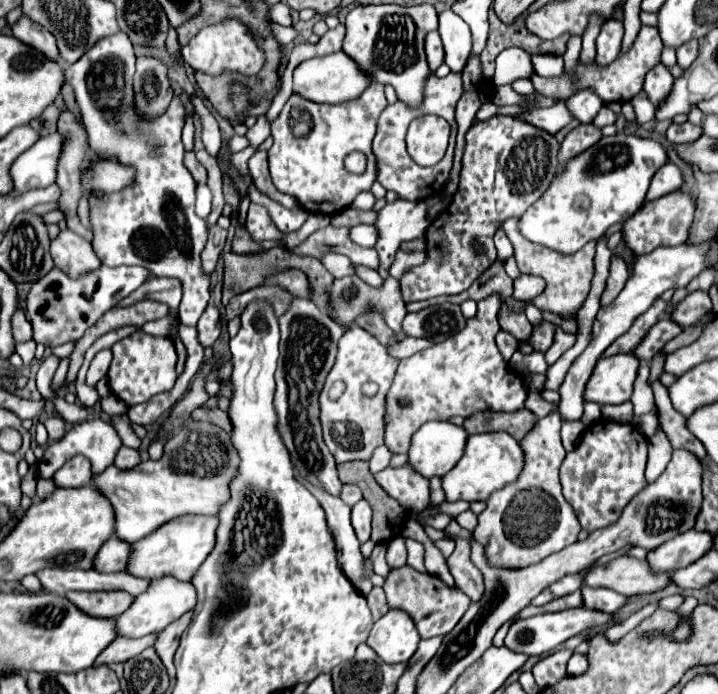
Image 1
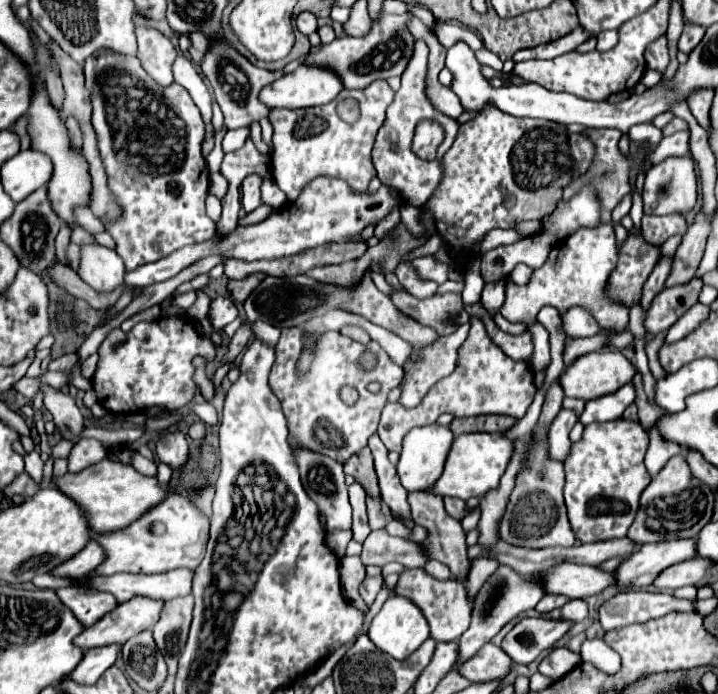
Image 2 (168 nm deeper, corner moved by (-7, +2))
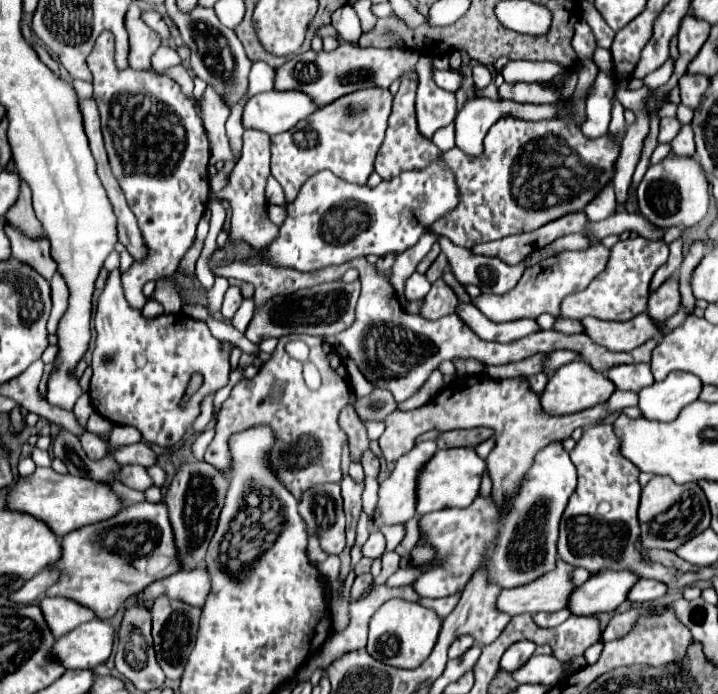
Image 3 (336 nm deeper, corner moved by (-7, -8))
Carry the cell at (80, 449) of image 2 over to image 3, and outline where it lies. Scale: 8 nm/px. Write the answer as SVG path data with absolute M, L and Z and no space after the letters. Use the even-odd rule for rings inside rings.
M84 432L80 436L80 442L82 442L82 448L84 452L92 458L92 460L100 460L106 456L108 448L106 448L106 442L98 436L98 434L92 434L92 432Z

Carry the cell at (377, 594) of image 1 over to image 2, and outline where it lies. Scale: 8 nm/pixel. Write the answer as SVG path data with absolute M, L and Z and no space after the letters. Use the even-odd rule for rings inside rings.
M368 576L368 578L364 580L364 584L360 586L360 596L364 598L366 606L372 606L372 604L374 604L380 588L382 588L382 576L374 576L374 578Z

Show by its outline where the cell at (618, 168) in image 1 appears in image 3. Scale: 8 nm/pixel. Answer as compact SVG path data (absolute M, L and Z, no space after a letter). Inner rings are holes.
M684 124L678 136L672 140L672 152L678 156L694 156L694 134L690 124Z

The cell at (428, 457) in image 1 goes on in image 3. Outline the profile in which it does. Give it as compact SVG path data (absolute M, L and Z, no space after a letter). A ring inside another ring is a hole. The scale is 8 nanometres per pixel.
M426 440L426 442L420 442L416 444L408 454L404 454L398 462L396 462L396 468L390 472L390 476L380 484L378 488L378 504L374 508L374 528L380 530L382 526L392 526L392 524L404 524L406 520L410 520L416 510L416 476L420 472L420 468L426 464L426 460L430 460L436 452L436 442L434 440Z

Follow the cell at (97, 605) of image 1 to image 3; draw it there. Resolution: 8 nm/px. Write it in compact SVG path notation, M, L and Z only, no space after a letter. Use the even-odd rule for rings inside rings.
M42 598L38 606L42 608L46 626L50 632L54 632L56 638L94 618L92 610L82 608L78 602L68 598Z

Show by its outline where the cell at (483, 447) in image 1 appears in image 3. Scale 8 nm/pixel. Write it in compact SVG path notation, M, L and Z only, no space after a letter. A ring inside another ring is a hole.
M450 448L438 450L434 458L422 466L418 472L418 504L416 514L428 514L444 508L466 508L480 492L480 480L486 470L486 462L478 458L474 448Z

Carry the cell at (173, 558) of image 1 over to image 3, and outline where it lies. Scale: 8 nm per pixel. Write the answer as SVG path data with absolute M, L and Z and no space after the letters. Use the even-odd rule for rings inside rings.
M140 502L122 508L122 512L118 512L118 516L112 516L110 520L68 532L66 536L62 536L60 544L62 556L58 558L58 562L48 566L50 570L58 570L60 576L46 590L46 596L70 598L94 610L98 620L114 618L118 608L134 592L140 592L148 584L180 572L174 534L164 502Z

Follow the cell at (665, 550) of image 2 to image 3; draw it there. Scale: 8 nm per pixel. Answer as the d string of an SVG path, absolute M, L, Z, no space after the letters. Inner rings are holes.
M600 572L590 576L582 586L574 588L568 610L578 616L614 612L624 600L628 590L634 586L638 576L632 572Z

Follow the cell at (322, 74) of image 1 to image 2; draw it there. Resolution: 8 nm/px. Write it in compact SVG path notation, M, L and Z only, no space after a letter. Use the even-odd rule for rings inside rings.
M302 64L260 92L268 108L308 108L332 102L342 92L342 80L326 66Z

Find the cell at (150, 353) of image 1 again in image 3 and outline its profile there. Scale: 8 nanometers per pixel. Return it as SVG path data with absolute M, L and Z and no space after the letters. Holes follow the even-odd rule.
M112 270L106 282L102 296L98 298L96 310L96 346L92 352L92 380L90 380L90 398L92 406L98 414L102 414L112 424L128 424L140 430L142 438L150 444L172 448L176 446L182 436L192 428L194 420L200 414L200 404L206 396L214 396L220 388L228 384L230 374L230 356L222 350L222 342L218 342L208 326L200 320L194 320L182 312L178 314L162 314L158 318L142 318L142 314L130 308L124 300L122 284L120 284L120 270ZM192 374L202 374L204 390L198 390L188 396L186 404L186 388Z

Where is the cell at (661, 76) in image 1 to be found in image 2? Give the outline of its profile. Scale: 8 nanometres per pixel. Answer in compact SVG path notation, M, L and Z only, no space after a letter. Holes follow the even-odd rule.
M658 38L654 44L650 44L650 48L646 50L646 62L650 70L656 70L660 74L666 72L668 64L670 64L670 54L668 54L668 46L666 46L666 38Z

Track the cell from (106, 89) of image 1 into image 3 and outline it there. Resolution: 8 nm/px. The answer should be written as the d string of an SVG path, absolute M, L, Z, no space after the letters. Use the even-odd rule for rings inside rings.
M102 32L98 36L94 50L86 58L86 64L94 76L94 98L102 116L102 134L106 152L110 156L112 172L126 194L128 206L138 218L138 226L142 230L148 248L148 256L142 262L134 262L130 270L122 274L122 288L126 302L132 308L142 310L144 304L148 302L148 298L142 294L142 286L148 280L158 280L162 276L173 275L177 271L180 258L194 242L196 226L204 214L210 192L208 170L206 170L210 148L202 120L194 110L194 102L182 92L180 84L176 84L168 76L152 72L136 72L132 68L118 70L114 66L114 36L110 32Z

